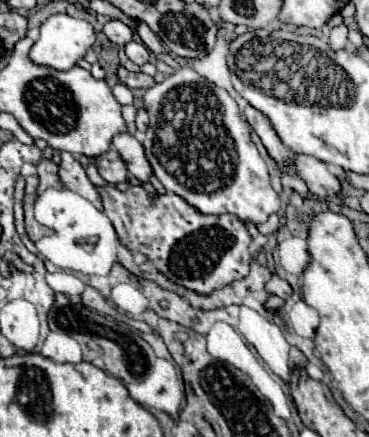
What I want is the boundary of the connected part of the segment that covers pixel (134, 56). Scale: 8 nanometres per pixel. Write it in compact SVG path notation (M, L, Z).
M130 41L126 45L126 55L130 61L134 61L136 65L144 65L148 59L150 59L150 51L146 49L144 43L138 43L138 41Z

